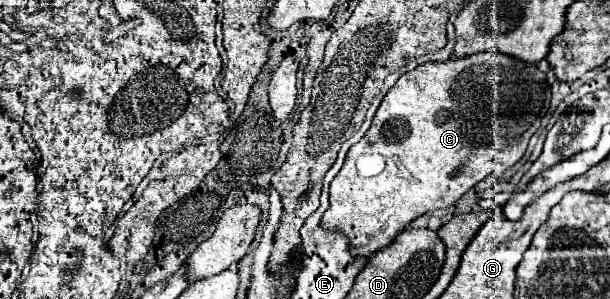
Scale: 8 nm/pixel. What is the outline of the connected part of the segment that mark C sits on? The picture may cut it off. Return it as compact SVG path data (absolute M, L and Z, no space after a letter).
M487 52L487 54L473 54L467 58L457 58L457 60L447 60L447 62L427 62L417 66L411 72L405 72L395 86L385 94L383 102L379 104L371 128L367 130L367 134L347 152L345 164L339 170L339 174L333 178L329 194L331 194L331 206L325 210L323 214L323 230L327 232L341 232L347 240L349 240L349 250L353 254L353 258L369 258L371 254L375 254L377 250L387 248L399 232L403 232L415 218L433 212L437 208L447 208L451 204L455 204L467 190L471 190L477 182L481 182L483 178L487 178L489 174L495 174L497 178L501 178L509 168L513 168L521 156L527 150L527 142L529 138L539 130L541 126L541 118L543 114L549 110L549 100L551 100L551 86L547 84L547 78L543 72L539 72L539 68L535 64L525 64L519 62L511 56L499 54L499 52Z

